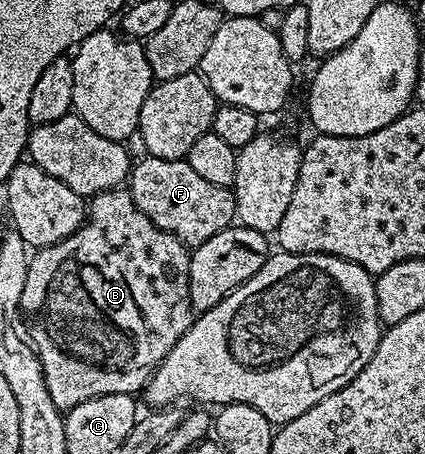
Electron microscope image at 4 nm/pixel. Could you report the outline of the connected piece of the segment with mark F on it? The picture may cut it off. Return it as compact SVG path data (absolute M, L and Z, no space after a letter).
M142 156L142 161L132 166L127 178L127 188L139 211L155 223L163 231L175 235L184 245L196 247L211 239L228 225L234 224L237 216L237 200L230 187L215 187L215 183L207 183L183 159L159 159Z

